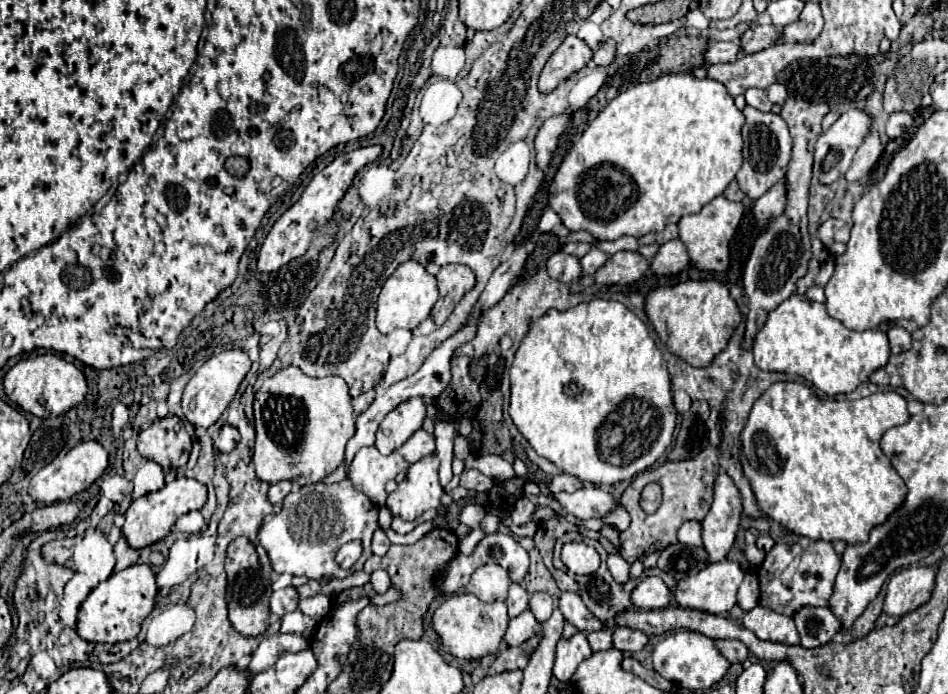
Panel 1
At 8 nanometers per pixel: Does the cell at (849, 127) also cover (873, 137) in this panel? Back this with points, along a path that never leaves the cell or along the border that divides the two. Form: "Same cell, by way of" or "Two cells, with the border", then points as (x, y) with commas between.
Two cells, with the border (845, 176), (846, 171), (848, 171), (852, 164), (856, 151), (860, 148), (866, 135), (871, 130)

